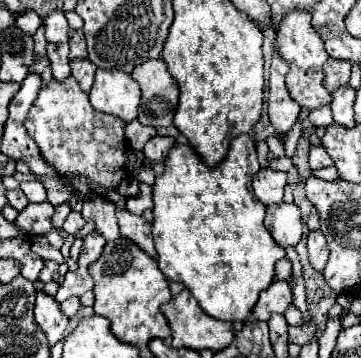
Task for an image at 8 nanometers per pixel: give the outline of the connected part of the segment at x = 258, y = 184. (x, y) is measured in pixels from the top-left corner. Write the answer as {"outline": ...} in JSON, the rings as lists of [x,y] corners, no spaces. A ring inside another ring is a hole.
{"outline":[[[261,168],[253,178],[253,192],[265,204],[279,204],[283,202],[283,188],[287,184],[285,172],[275,172],[269,168]]]}

